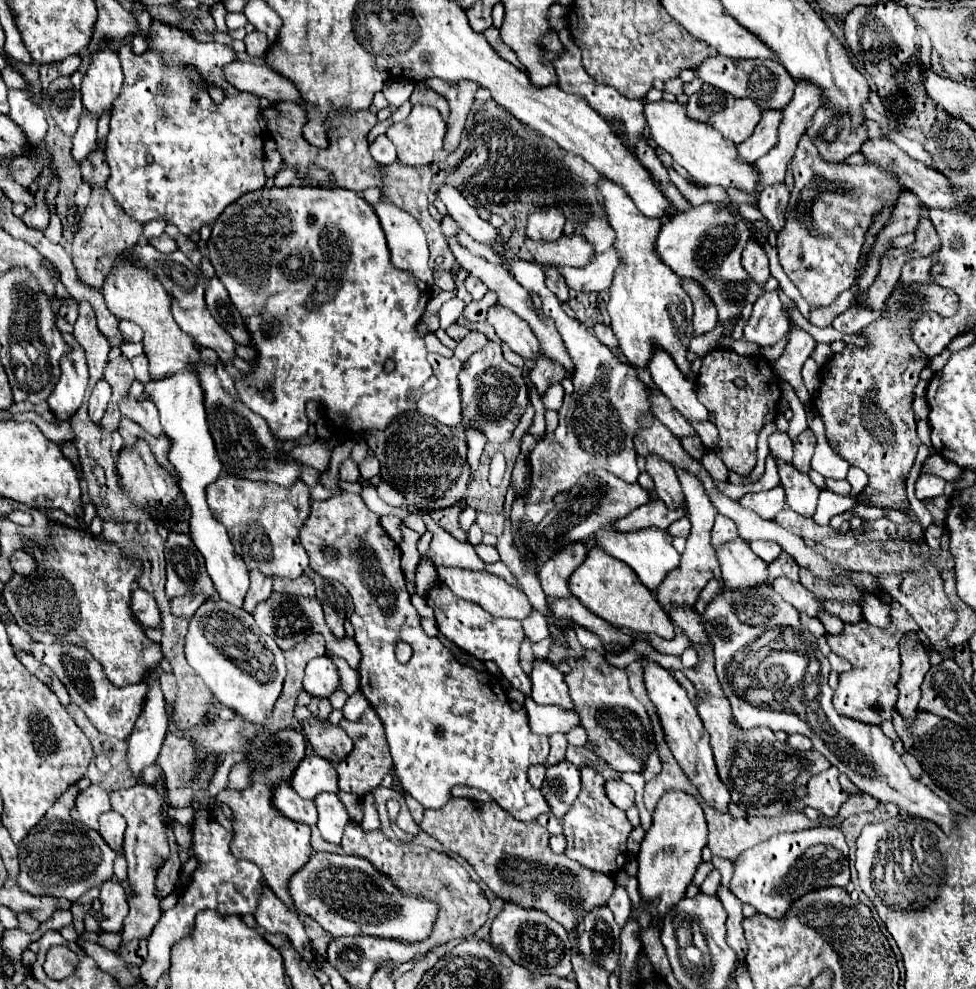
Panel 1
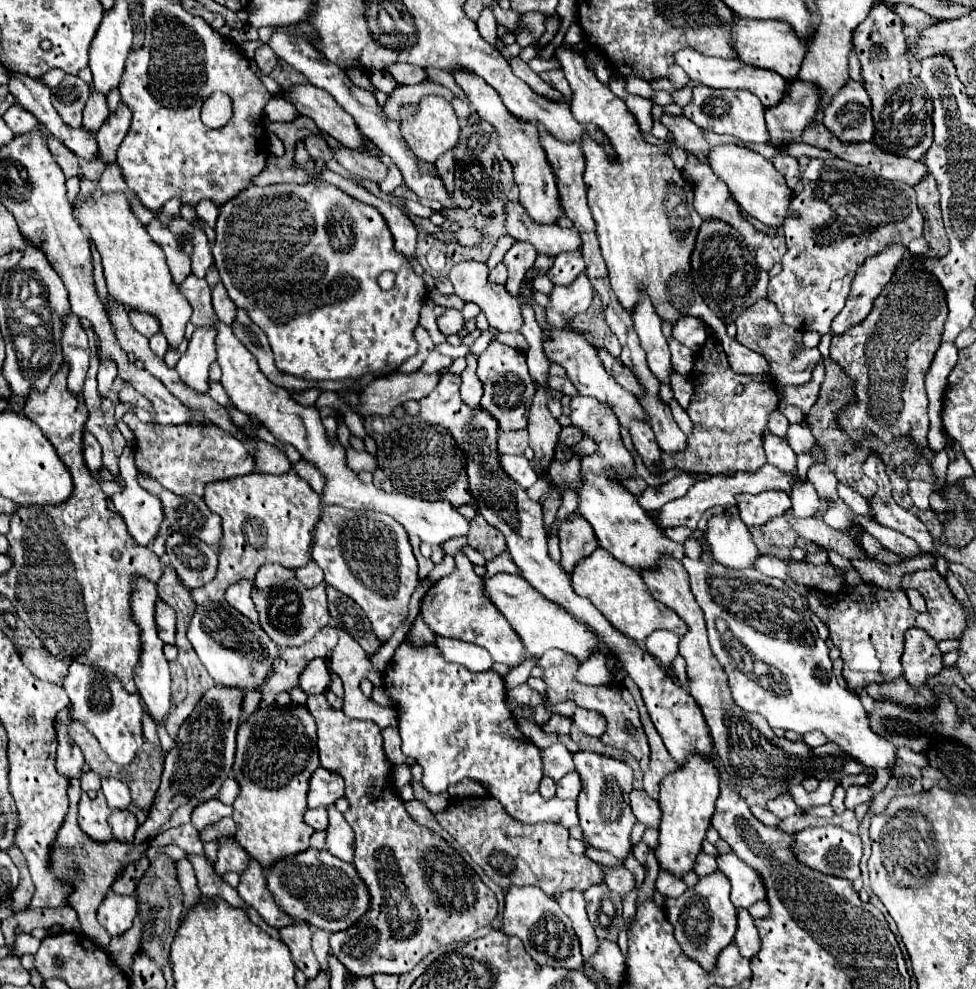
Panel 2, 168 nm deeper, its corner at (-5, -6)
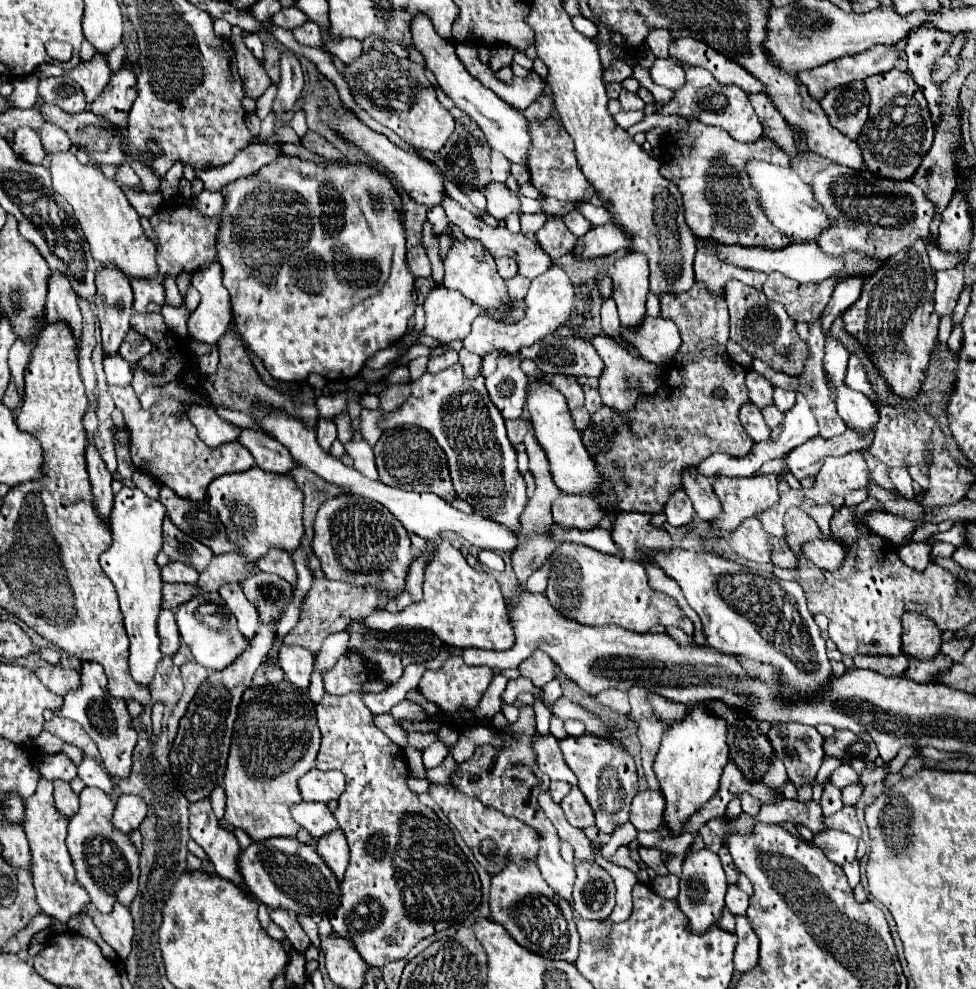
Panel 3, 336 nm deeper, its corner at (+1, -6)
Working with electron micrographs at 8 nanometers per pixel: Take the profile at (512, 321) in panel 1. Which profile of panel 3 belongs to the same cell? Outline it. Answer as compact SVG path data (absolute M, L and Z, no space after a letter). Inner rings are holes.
M469 238L463 242L455 242L449 248L443 264L445 264L445 278L443 278L445 288L459 290L461 294L465 294L465 298L469 298L473 304L479 304L485 310L497 310L497 306L507 306L507 314L501 318L503 324L517 322L525 316L525 308L527 308L525 302L509 296L505 280L497 274L493 256L487 250L483 250L483 246L479 242L473 242Z

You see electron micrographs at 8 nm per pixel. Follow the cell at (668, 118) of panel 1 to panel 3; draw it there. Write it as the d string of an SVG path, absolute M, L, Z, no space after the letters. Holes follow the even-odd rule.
M749 160L745 164L745 174L751 182L751 188L757 192L757 204L761 210L769 222L789 240L813 240L825 226L829 226L829 216L815 204L813 190L809 190L809 184L805 184L791 168L761 160Z

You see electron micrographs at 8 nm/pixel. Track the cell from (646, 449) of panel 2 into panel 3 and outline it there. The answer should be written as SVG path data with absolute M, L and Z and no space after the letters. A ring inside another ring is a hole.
M593 336L591 338L591 344L593 348L599 352L599 356L603 358L605 362L605 374L599 378L599 394L603 398L603 404L611 410L615 410L619 416L625 418L625 422L629 422L627 418L627 412L635 408L637 404L637 394L633 394L633 390L629 390L627 382L629 378L633 378L633 374L637 374L637 378L641 378L641 382L645 382L645 390L657 390L657 386L661 384L661 378L663 378L663 372L659 370L659 366L653 366L653 362L645 362L645 360L639 360L639 358L633 358L627 350L623 350L613 338L609 336Z

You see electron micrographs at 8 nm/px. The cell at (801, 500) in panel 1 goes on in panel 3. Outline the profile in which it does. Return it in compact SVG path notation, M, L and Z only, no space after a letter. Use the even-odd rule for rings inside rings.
M745 404L741 408L741 424L745 426L747 434L753 438L753 442L767 442L771 438L771 428L765 424L761 412L753 404Z

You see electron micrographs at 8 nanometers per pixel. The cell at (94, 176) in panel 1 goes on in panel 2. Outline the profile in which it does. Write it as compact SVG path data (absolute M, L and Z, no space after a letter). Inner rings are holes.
M119 102L117 110L113 114L109 114L107 122L103 122L103 126L97 130L99 156L105 164L115 162L117 148L123 142L123 138L129 130L129 124L131 124L131 110L127 110L127 106L123 106L123 102Z

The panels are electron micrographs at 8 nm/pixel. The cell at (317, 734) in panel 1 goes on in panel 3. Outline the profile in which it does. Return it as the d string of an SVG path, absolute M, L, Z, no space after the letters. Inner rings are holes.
M325 692L323 700L319 704L315 704L315 712L317 712L317 726L321 730L321 748L319 748L319 754L317 754L316 768L321 771L328 770L341 770L345 774L345 780L347 780L347 786L345 786L345 792L339 796L339 808L335 810L335 818L339 822L339 828L345 832L347 836L347 842L349 842L349 848L351 848L351 860L349 860L349 866L347 866L347 872L345 872L345 878L341 882L341 894L343 894L343 900L341 900L341 910L337 910L337 914L333 914L331 918L331 926L333 926L333 934L343 938L343 940L349 940L355 950L361 954L361 958L367 962L369 968L383 968L387 966L389 962L393 960L403 960L407 958L407 954L417 946L419 940L423 938L429 938L433 936L435 932L441 932L441 930L447 930L451 926L457 926L457 924L463 924L467 916L471 916L479 904L481 904L481 882L479 882L479 876L477 876L477 870L473 868L473 864L463 856L463 852L459 850L459 846L455 844L453 840L453 832L449 828L445 828L433 814L431 808L425 808L417 796L407 788L407 766L405 766L405 760L403 760L403 750L393 744L379 728L375 728L373 720L371 720L371 712L369 708L363 704L361 700L361 694L359 692L351 692L351 694L345 694L345 696L331 696ZM407 816L415 816L411 822ZM417 822L417 824L413 824ZM411 892L411 894L409 894ZM407 896L413 896L413 904L407 904Z

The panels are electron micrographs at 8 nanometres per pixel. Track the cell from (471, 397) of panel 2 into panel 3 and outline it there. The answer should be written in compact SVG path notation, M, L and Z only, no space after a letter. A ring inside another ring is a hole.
M465 348L459 352L459 364L463 366L463 374L465 378L475 378L479 374L479 366L481 366L481 356L467 352Z

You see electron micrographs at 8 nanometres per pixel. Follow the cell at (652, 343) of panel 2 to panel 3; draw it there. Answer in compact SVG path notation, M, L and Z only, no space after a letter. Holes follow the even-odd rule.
M629 254L617 260L611 278L621 326L637 330L643 324L649 294L649 266L645 258L641 258L641 254Z

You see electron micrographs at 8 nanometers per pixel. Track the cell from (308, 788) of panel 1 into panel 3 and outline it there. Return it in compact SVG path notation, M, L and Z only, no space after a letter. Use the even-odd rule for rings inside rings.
M317 768L309 770L299 780L299 790L305 802L323 802L337 800L345 790L345 778L339 770L333 772L321 772Z

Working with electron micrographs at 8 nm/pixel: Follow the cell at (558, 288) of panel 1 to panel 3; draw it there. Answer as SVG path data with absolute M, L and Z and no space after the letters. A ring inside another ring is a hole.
M615 224L595 226L585 236L581 236L571 250L577 260L593 260L613 252L623 252L629 246L629 236Z

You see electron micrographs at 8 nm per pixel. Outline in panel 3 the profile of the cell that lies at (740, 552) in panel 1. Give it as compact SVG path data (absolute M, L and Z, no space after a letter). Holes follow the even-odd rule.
M685 470L683 474L683 488L687 490L695 512L701 520L705 522L713 522L721 516L723 508L719 498L713 492L713 480L711 478L693 478L693 474L689 474L689 470Z

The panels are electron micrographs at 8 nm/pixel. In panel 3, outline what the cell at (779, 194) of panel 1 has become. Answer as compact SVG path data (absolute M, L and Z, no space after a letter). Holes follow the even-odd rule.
M751 94L749 96L761 124L765 130L765 136L773 140L791 160L797 158L797 146L793 140L793 130L789 124L783 120L783 116L777 112L777 108L771 104L767 94Z

